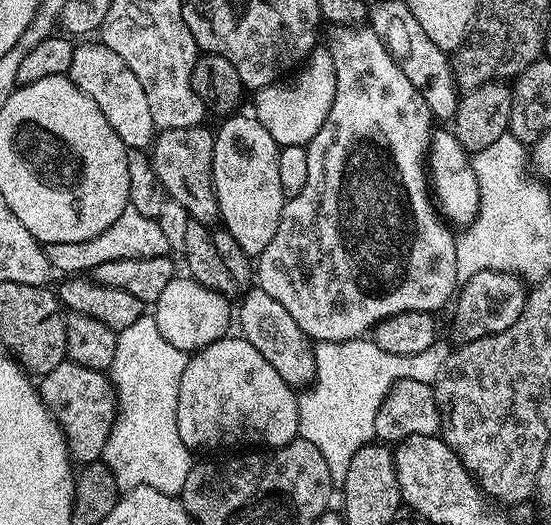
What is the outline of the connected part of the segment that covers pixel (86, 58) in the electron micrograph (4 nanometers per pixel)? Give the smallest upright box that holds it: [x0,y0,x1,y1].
[67,40,155,149]

